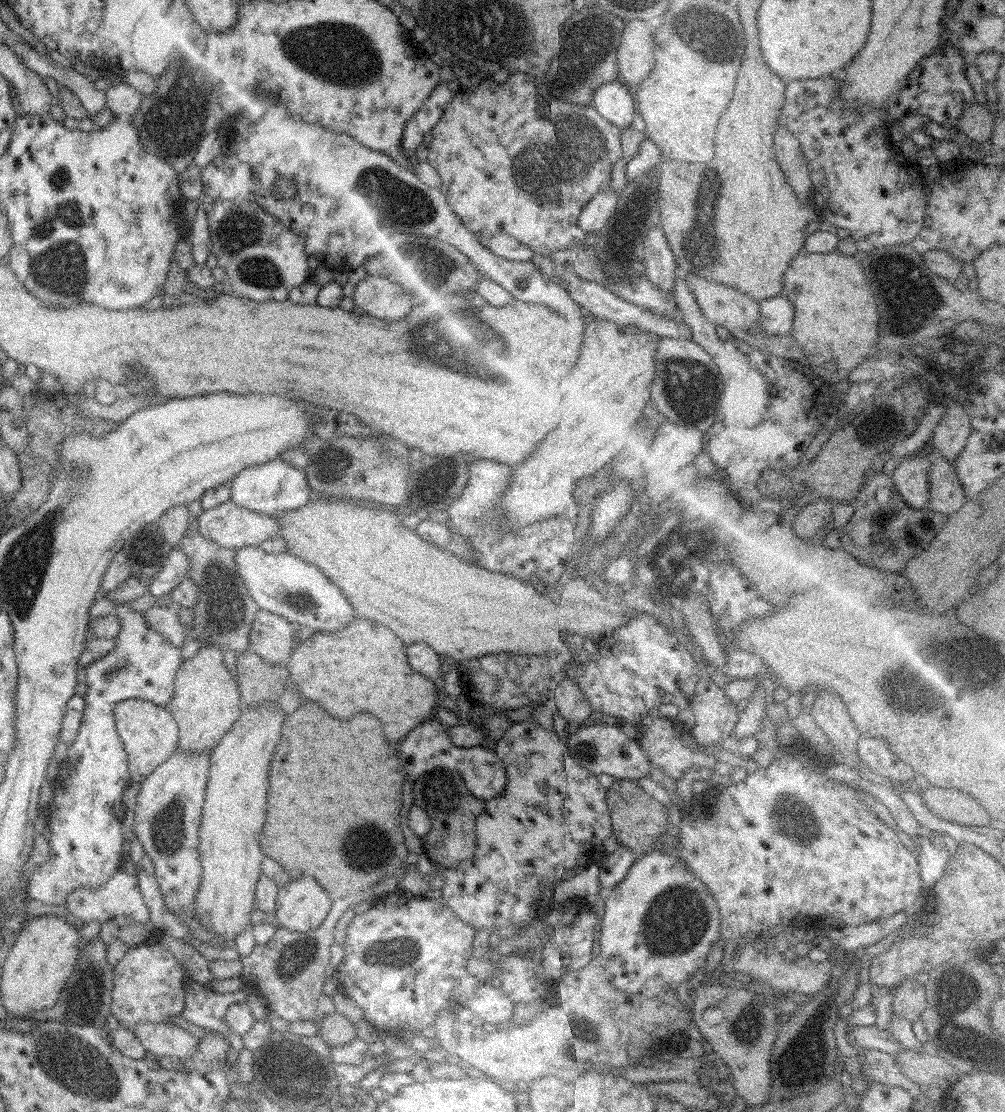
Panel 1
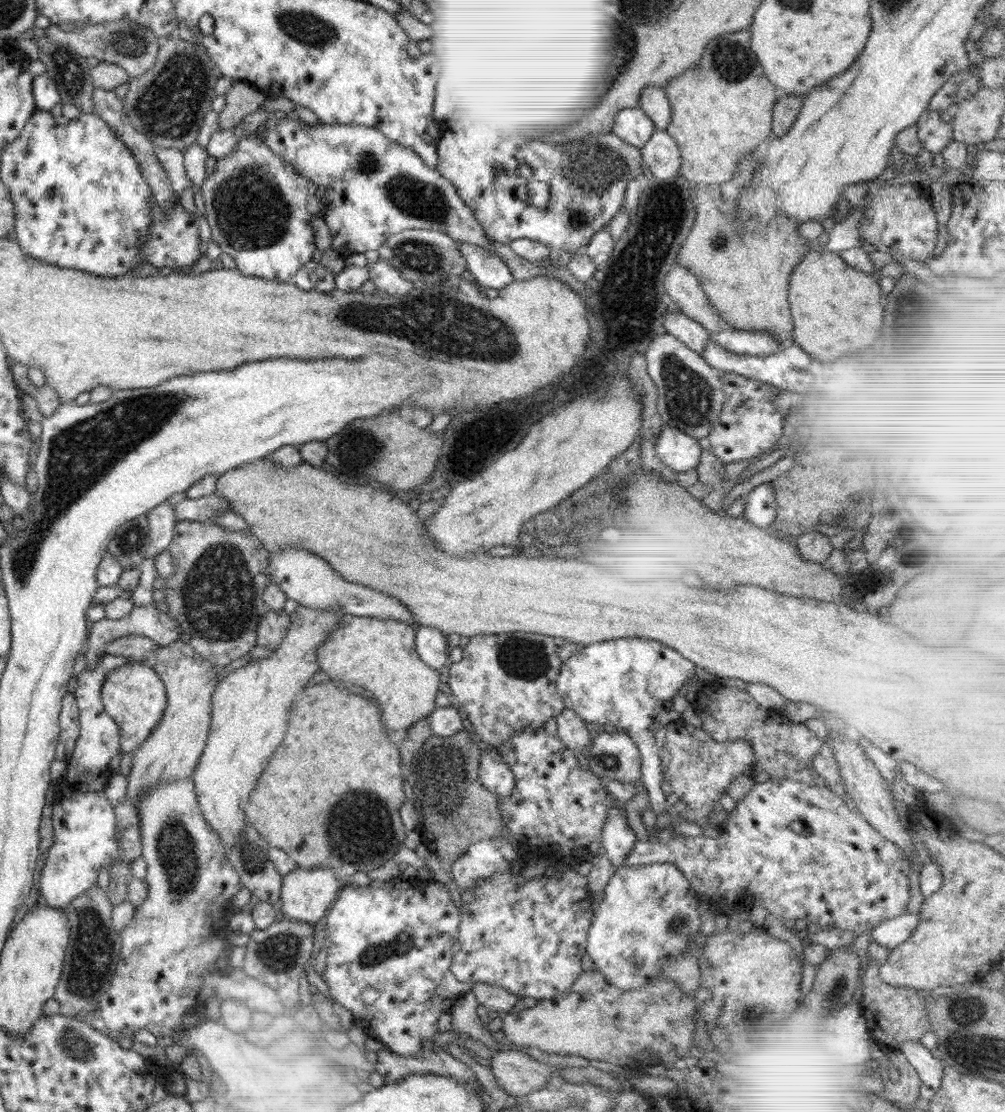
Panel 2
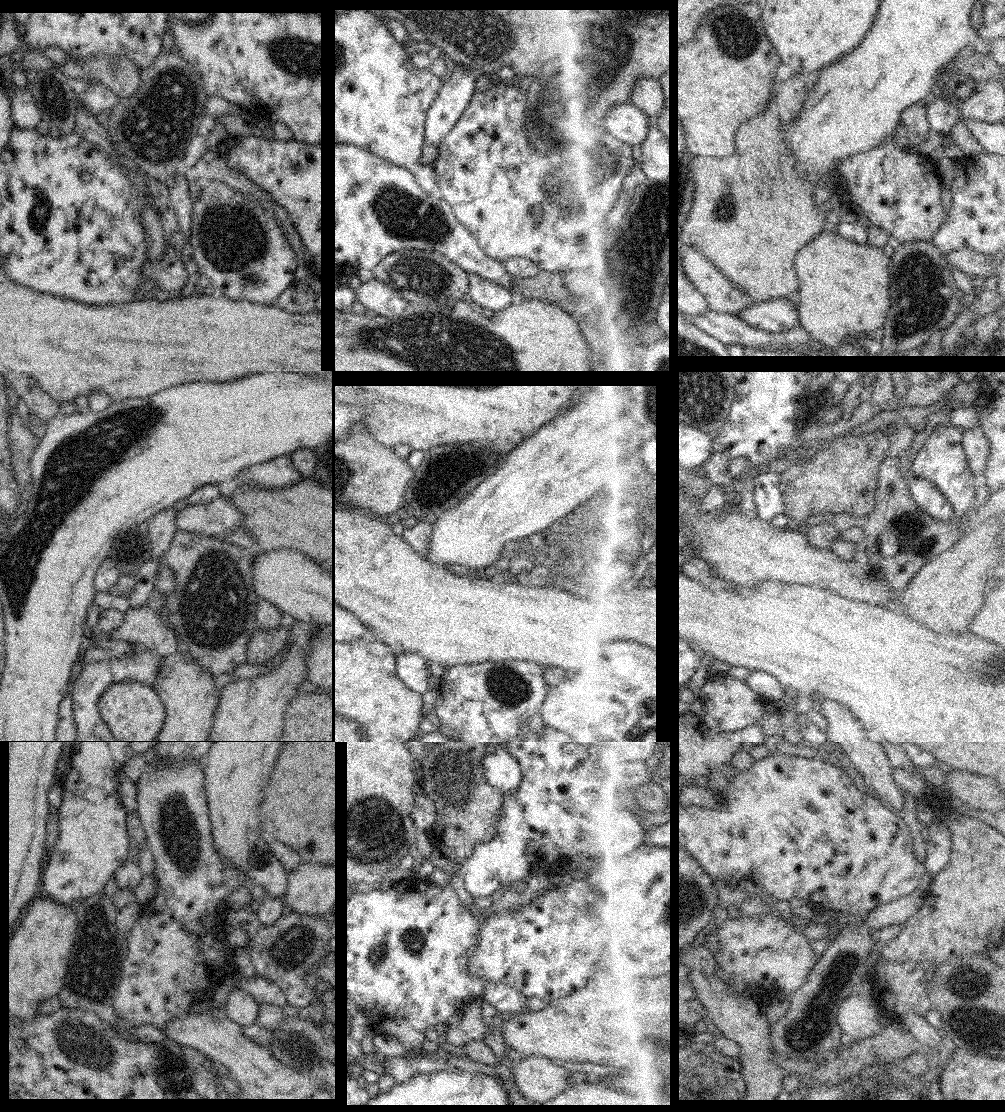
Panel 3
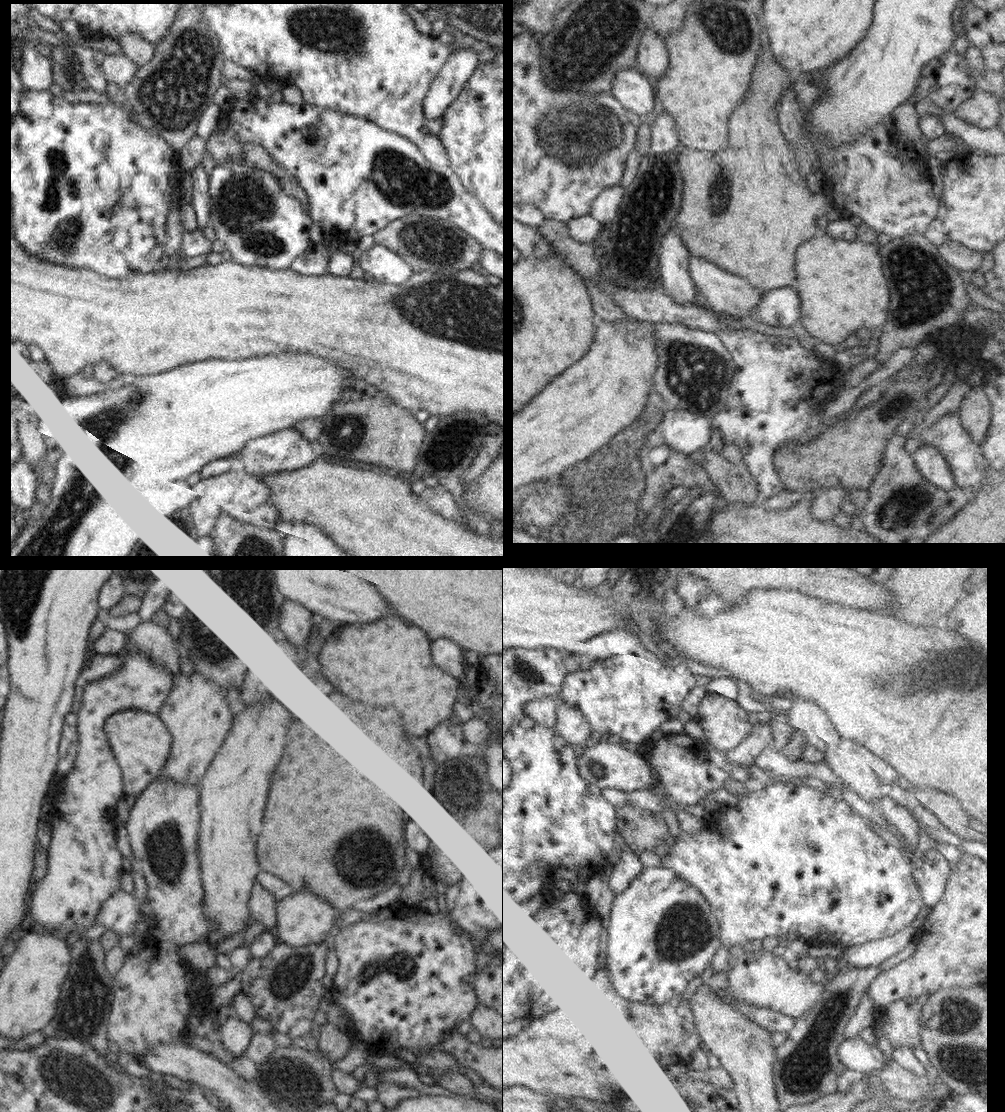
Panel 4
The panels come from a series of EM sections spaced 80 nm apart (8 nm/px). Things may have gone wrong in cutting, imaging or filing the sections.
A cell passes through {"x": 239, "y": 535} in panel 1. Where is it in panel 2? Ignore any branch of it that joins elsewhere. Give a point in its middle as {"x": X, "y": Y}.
{"x": 207, "y": 509}

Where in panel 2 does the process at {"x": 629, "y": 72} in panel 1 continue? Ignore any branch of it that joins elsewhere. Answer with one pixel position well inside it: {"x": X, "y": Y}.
{"x": 653, "y": 102}

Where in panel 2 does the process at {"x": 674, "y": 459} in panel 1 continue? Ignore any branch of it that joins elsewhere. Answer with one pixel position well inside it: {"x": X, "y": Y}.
{"x": 682, "y": 453}

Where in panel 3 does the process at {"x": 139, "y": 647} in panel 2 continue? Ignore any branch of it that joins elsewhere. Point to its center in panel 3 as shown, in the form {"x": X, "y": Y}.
{"x": 107, "y": 650}

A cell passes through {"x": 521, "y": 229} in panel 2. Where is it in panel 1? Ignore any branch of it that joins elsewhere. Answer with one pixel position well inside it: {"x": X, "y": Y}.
{"x": 505, "y": 170}

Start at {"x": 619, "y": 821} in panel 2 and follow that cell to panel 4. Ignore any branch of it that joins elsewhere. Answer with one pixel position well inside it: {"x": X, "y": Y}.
{"x": 628, "y": 867}

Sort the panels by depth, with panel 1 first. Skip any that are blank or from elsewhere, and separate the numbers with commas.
1, 4, 3, 2

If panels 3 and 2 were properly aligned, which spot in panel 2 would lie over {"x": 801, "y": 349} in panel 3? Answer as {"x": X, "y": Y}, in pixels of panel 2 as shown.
{"x": 794, "y": 374}

